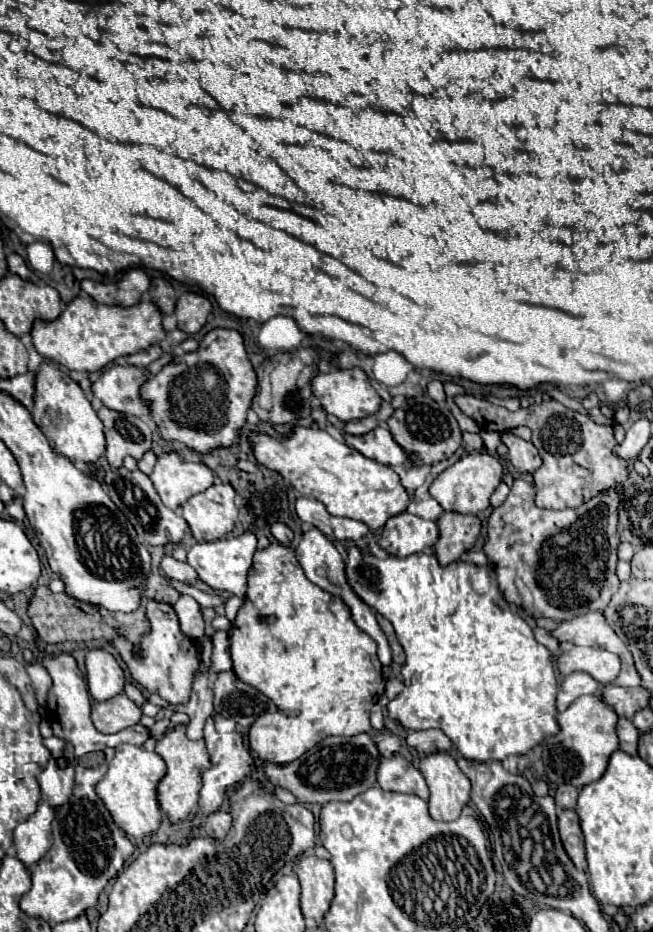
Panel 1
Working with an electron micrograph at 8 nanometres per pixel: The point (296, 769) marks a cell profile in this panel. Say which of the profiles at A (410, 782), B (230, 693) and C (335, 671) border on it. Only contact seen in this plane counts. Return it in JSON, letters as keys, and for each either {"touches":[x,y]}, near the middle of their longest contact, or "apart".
{"A":{"touches":[376,769]},"B":"apart","C":{"touches":[313,747]}}

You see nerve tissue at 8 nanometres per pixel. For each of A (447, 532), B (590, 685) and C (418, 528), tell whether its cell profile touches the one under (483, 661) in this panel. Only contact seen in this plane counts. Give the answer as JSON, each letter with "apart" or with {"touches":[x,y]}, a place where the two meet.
{"A":{"touches":[448,563]},"B":{"touches":[556,699]},"C":{"touches":[403,556]}}

